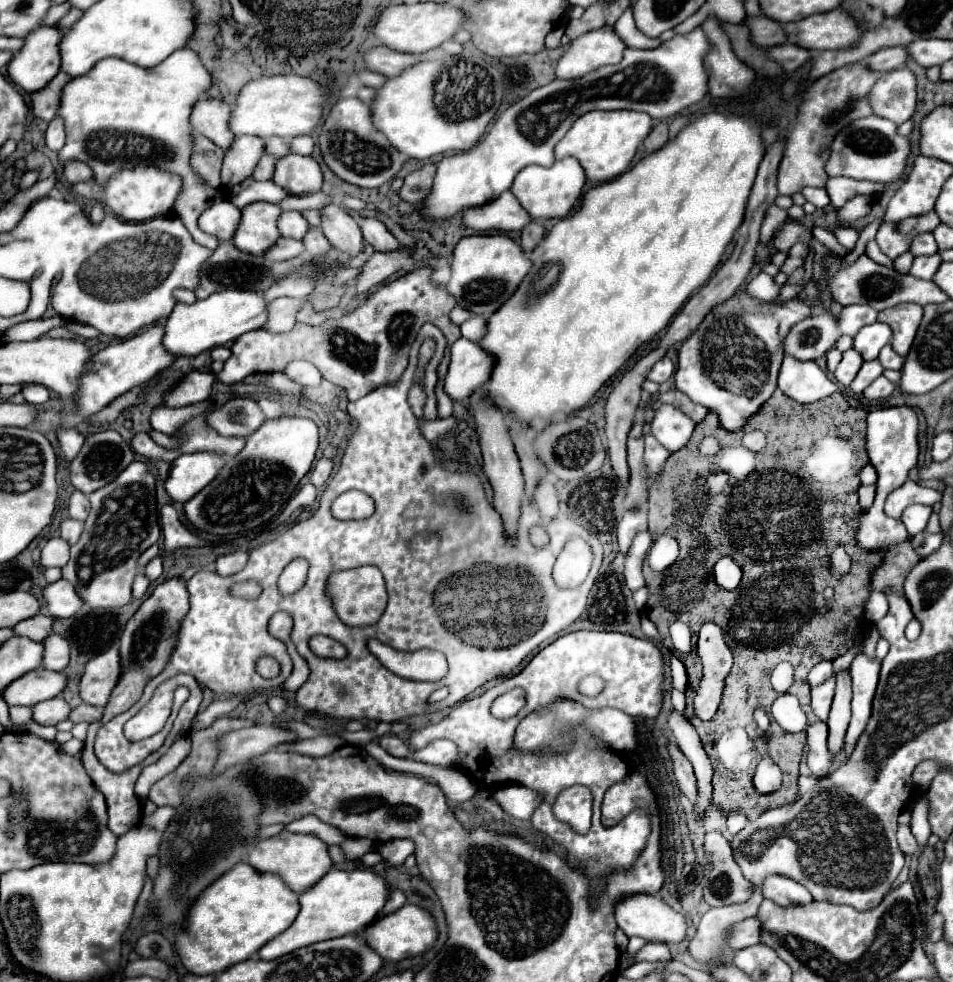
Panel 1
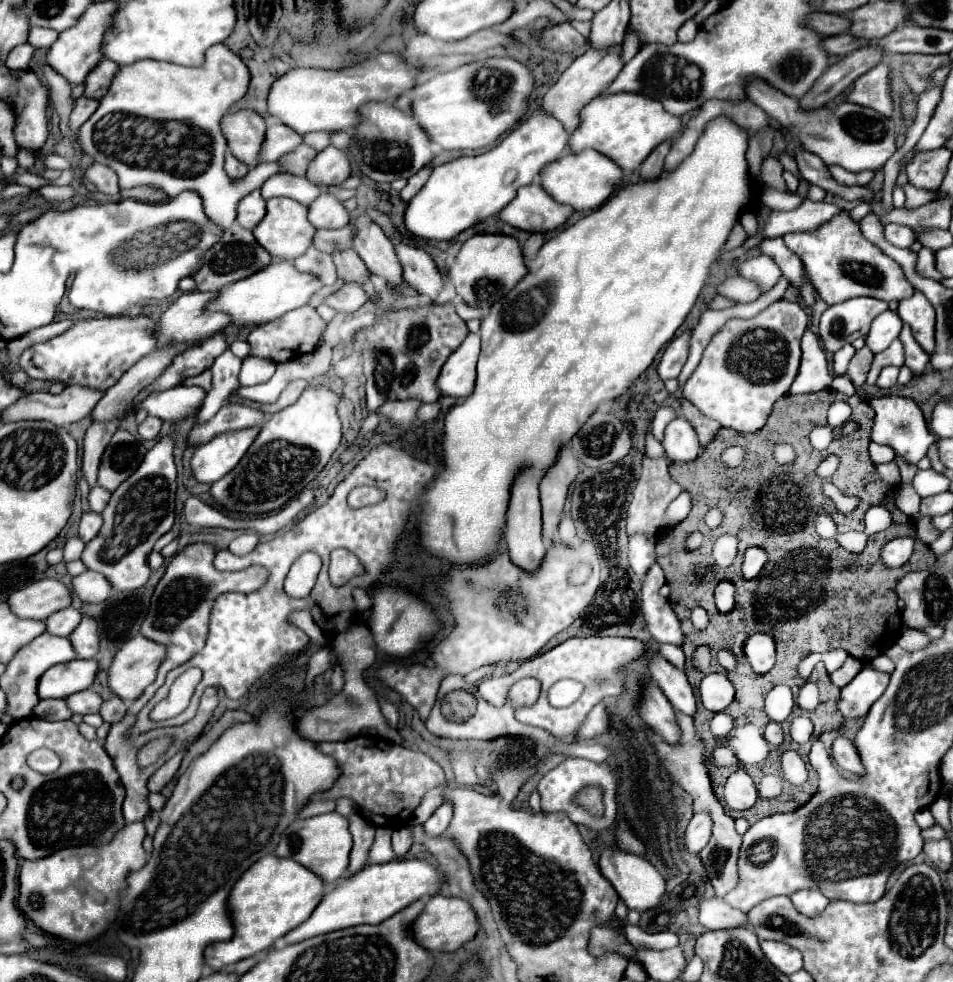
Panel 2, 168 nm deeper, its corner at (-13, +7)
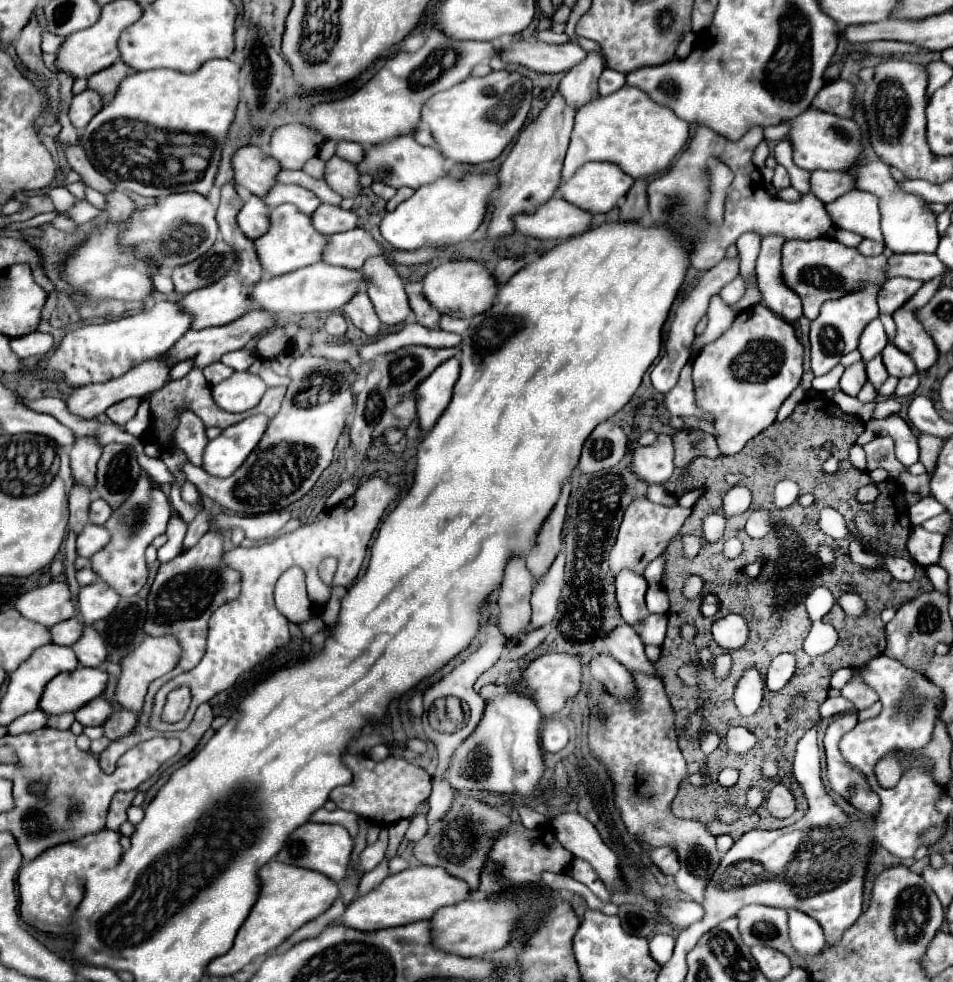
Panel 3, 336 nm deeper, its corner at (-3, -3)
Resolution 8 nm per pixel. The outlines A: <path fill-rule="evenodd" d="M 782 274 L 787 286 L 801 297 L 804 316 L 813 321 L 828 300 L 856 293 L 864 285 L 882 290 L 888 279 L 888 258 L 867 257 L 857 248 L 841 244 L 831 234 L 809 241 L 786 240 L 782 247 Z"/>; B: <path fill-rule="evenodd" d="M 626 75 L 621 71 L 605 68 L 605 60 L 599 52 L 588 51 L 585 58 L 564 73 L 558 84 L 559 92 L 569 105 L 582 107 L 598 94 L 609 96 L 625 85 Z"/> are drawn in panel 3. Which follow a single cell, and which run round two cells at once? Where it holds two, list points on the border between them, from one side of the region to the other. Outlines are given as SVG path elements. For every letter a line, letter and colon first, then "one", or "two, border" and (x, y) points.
A: one
B: two, border (605, 68), (597, 80), (597, 93)

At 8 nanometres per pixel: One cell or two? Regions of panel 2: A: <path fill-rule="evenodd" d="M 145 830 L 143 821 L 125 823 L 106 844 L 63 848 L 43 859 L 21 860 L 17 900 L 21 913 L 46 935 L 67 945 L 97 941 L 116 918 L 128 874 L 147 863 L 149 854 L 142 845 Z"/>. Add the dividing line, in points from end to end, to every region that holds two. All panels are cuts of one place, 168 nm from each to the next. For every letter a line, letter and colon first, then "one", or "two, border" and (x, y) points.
A: one

